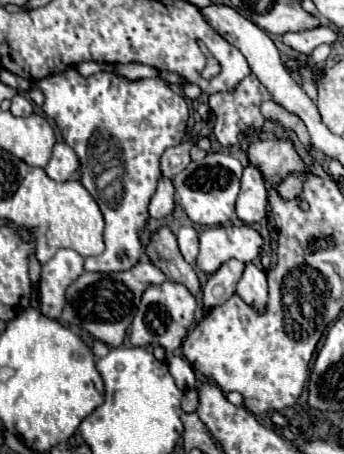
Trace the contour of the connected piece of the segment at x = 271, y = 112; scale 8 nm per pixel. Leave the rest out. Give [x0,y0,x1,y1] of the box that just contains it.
[260,100,312,152]

